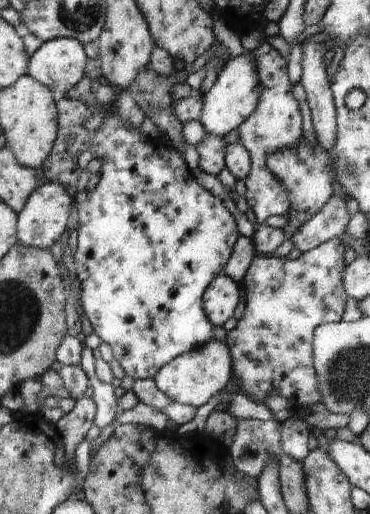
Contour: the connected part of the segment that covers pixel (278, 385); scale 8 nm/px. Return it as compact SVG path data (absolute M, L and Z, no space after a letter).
M340 237L330 239L313 250L302 253L299 258L289 260L272 255L256 254L242 280L246 303L237 326L227 332L227 343L233 356L236 391L249 396L257 403L265 403L269 393L279 393L287 399L291 414L304 411L322 400L318 373L314 369L314 335L321 323L340 322L345 311L347 295L343 289L343 245Z

